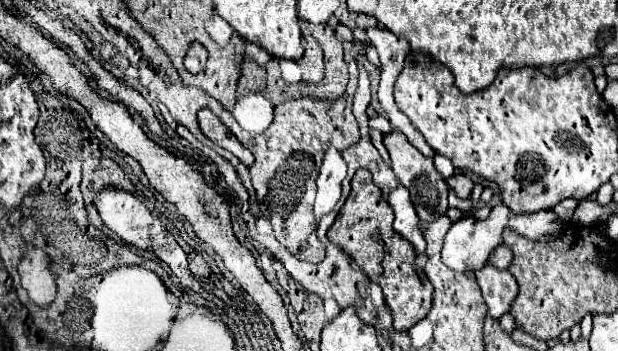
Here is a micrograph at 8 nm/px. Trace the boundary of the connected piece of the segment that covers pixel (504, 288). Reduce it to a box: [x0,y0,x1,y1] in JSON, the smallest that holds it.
[476,262,518,318]

